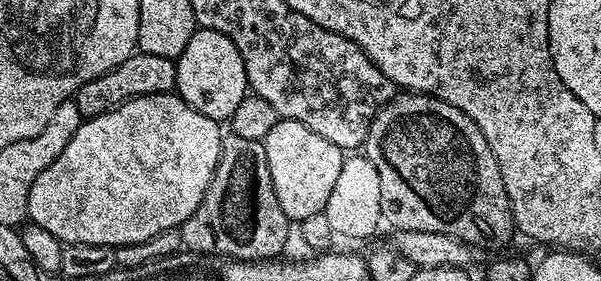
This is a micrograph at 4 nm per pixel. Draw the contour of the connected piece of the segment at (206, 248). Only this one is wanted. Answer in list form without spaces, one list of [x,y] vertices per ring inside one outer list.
[[[229,133],[221,140],[219,165],[215,165],[211,185],[199,209],[181,224],[182,244],[188,250],[204,255],[222,255],[228,259],[275,259],[282,254],[285,242],[289,239],[291,220],[279,209],[279,197],[275,197],[275,185],[271,185],[271,169],[267,166],[267,153],[262,141],[247,141],[247,137]]]

